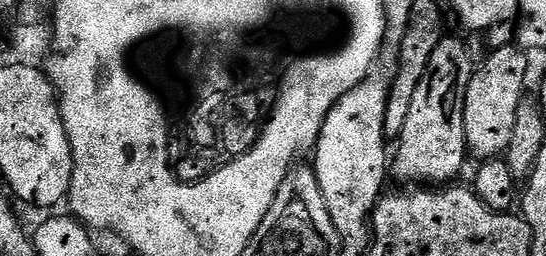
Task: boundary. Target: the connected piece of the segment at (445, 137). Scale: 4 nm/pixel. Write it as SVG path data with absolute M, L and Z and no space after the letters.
M447 37L439 41L439 49L431 53L431 65L427 65L427 73L419 82L412 98L411 109L408 110L406 125L403 126L397 147L397 160L391 163L392 174L398 175L405 185L445 185L465 167L465 130L463 129L463 101L465 100L465 87L471 81L475 70L475 62L469 56L469 47L461 39Z

